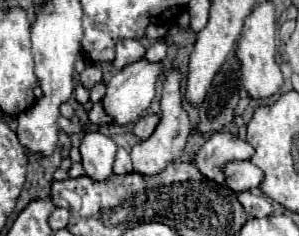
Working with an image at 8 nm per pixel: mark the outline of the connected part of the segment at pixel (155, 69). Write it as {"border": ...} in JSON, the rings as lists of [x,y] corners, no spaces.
{"border":[[[147,58],[135,60],[135,64],[127,64],[127,68],[121,68],[111,82],[107,84],[107,94],[103,98],[105,110],[115,118],[115,124],[129,124],[137,122],[141,112],[149,108],[149,104],[155,98],[157,82],[163,74],[163,62],[149,62]]]}

